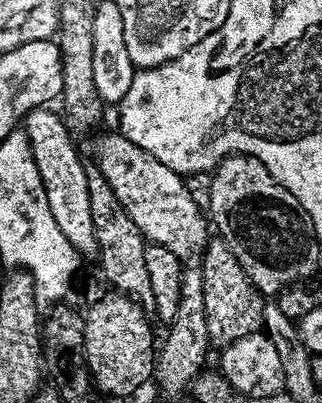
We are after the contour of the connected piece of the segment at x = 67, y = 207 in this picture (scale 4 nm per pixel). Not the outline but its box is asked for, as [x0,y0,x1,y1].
[22,108,97,255]

